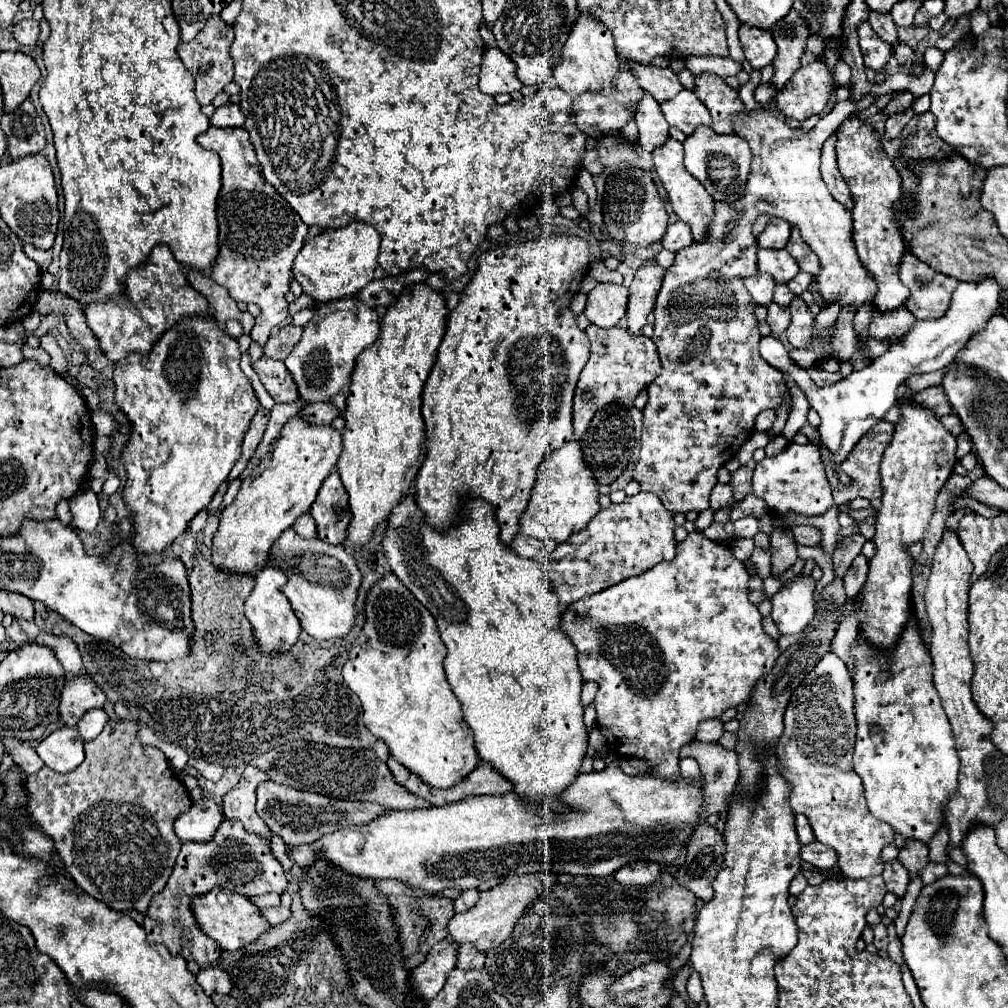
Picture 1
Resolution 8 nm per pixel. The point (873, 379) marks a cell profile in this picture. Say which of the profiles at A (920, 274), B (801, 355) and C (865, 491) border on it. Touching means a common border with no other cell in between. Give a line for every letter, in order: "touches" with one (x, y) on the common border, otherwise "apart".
A: touches (947, 309)
B: touches (796, 362)
C: touches (852, 450)

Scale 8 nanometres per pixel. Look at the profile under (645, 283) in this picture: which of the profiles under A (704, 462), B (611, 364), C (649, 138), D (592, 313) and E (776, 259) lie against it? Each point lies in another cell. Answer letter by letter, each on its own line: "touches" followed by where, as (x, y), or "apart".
A: touches (659, 290)
B: touches (633, 333)
C: apart
D: touches (627, 301)
E: apart

